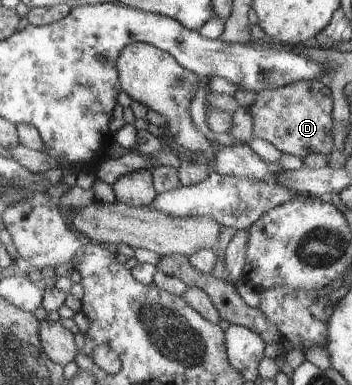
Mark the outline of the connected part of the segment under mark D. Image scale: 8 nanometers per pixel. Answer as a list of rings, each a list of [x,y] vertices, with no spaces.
[[[295,80],[284,86],[255,92],[253,105],[248,111],[254,119],[253,137],[268,141],[282,153],[300,158],[309,154],[331,154],[334,147],[334,99],[331,90],[320,80]]]

